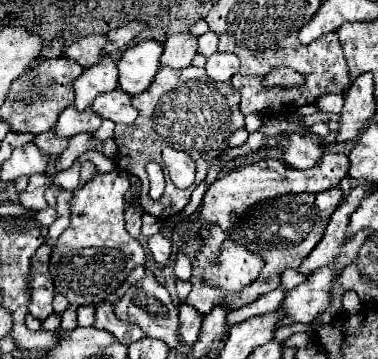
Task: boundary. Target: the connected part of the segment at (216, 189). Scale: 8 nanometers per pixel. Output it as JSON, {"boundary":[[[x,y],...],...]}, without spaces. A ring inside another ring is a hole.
{"boundary":[[[325,152],[313,168],[307,170],[295,170],[287,168],[281,160],[265,158],[259,162],[251,162],[245,166],[231,168],[225,176],[221,176],[207,192],[203,200],[203,208],[199,210],[199,224],[201,226],[221,226],[223,230],[231,232],[231,224],[235,224],[237,216],[247,212],[251,206],[255,206],[261,200],[275,198],[281,194],[301,194],[301,192],[325,192],[341,182],[343,176],[347,176],[349,170],[349,158],[347,154],[331,154]]]}

